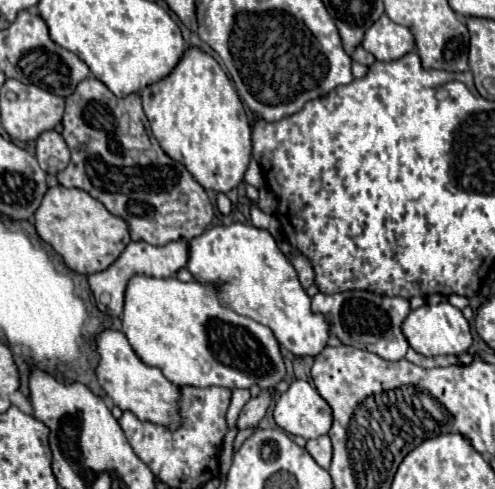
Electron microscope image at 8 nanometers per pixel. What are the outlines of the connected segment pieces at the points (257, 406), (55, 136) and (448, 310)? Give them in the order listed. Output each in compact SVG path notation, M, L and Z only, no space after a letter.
M264 390L258 398L252 398L240 412L238 416L238 422L236 422L236 428L238 430L246 430L246 428L254 428L258 426L258 422L264 418L266 410L268 410L268 404L272 402L270 398L270 390Z
M46 130L36 140L36 158L40 162L40 168L48 174L58 174L64 170L70 162L68 146L56 130Z
M440 302L434 306L424 304L422 308L412 310L402 324L402 332L408 340L408 344L424 356L440 356L440 354L456 354L458 356L462 352L468 352L474 342L468 320L464 318L462 310L452 306L450 302Z

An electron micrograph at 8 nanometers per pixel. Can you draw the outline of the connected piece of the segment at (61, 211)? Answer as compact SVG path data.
M48 188L34 214L34 226L38 236L64 258L70 270L86 276L106 270L130 242L128 224L110 214L98 200L80 188Z

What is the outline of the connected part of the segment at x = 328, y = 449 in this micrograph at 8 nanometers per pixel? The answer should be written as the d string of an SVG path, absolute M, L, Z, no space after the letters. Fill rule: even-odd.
M320 436L320 438L308 440L306 450L310 452L310 456L312 456L324 470L330 468L330 462L332 462L332 442L330 442L328 436Z

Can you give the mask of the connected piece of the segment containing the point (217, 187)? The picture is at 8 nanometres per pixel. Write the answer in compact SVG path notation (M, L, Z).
M188 48L174 72L142 90L140 98L162 150L172 160L180 160L202 188L228 194L244 182L252 160L250 122L228 76L212 56Z

